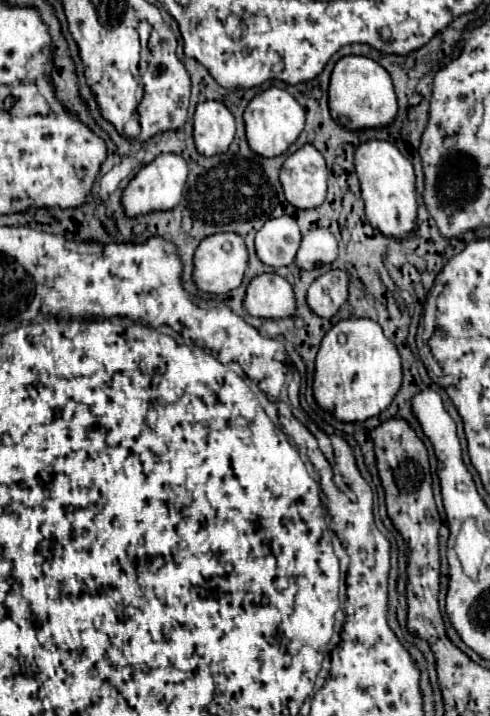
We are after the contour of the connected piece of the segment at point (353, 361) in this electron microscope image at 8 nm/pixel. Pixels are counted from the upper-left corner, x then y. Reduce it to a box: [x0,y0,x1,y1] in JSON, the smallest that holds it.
[314,318,402,422]

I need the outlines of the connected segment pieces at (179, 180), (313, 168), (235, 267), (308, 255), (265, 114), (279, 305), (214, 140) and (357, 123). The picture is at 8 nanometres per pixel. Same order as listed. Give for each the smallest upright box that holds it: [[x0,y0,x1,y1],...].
[[122,154,188,218],[280,144,326,210],[192,232,248,294],[296,230,338,270],[244,88,304,158],[244,272,296,318],[194,102,234,156],[328,56,398,130]]

